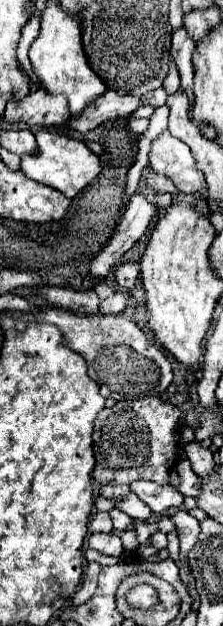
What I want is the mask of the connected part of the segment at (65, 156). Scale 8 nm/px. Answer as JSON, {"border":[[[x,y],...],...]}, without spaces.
{"border":[[[45,129],[37,131],[35,137],[37,137],[39,153],[21,159],[21,171],[27,177],[31,177],[33,181],[49,185],[49,187],[61,191],[65,197],[73,199],[83,187],[87,187],[91,181],[95,181],[99,177],[101,161],[83,141],[67,137],[67,135],[57,135],[57,133],[45,131]]]}

